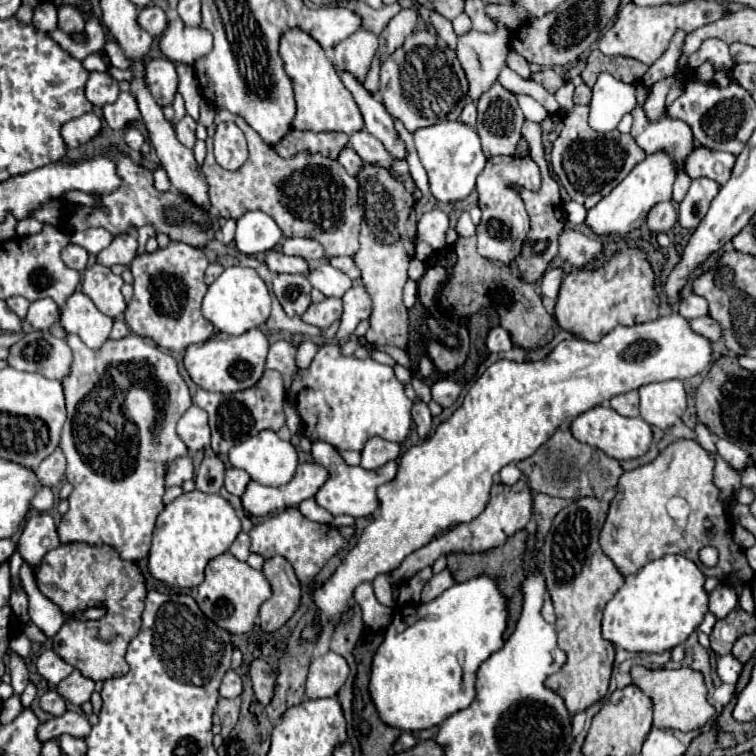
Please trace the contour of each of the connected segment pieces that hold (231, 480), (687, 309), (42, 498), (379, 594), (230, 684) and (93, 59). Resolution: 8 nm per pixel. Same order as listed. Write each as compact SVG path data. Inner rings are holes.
M238 468L226 470L224 488L226 488L230 494L240 496L240 494L246 490L246 484L248 484L248 482L250 482L250 476L248 476L244 470L238 470Z
M690 294L688 298L680 300L680 314L688 320L706 316L708 314L708 302L698 294Z
M44 486L32 500L32 506L36 510L42 510L42 512L48 512L52 506L54 506L54 496L52 496L52 490L48 486Z
M380 574L376 576L376 580L372 582L374 586L374 594L378 598L380 604L388 606L388 608L394 608L394 596L392 596L392 584L390 584L390 576L388 574Z
M228 670L222 680L222 686L220 686L220 696L222 698L236 698L236 696L240 696L240 692L242 692L240 676L234 670Z
M104 52L90 54L82 64L84 64L84 68L86 68L86 70L108 70L108 68L110 68L110 62L106 62Z

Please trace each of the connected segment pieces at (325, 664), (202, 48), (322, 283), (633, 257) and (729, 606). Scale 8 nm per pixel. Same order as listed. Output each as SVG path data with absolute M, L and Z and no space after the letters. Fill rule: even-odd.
M326 652L312 660L308 680L306 680L306 696L308 698L332 698L338 694L348 676L346 660L336 652Z
M180 18L170 22L162 40L160 50L172 62L194 64L200 56L206 56L212 50L212 34L204 28L190 28Z
M320 264L318 268L314 268L308 274L308 280L324 296L334 296L334 298L342 298L342 294L352 286L352 280L344 276L344 272L340 272L338 268L332 268L330 264Z
M622 250L598 270L574 270L560 286L554 306L558 326L580 340L600 342L616 326L632 326L658 316L660 298L654 288L654 272L642 250Z
M728 582L718 584L712 592L710 592L710 602L708 602L708 610L716 616L716 620L722 620L724 616L728 616L738 604L738 596L734 592L734 586Z

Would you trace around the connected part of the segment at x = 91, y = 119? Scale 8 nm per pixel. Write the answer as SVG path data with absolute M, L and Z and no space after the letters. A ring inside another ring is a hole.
M88 112L88 114L82 114L82 116L66 122L62 126L62 138L68 148L78 148L78 146L84 146L86 142L90 142L94 136L98 136L100 128L102 128L100 118L94 112Z

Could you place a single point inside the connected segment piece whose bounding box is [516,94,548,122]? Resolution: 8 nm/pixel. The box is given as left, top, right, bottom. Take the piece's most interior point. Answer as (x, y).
(532, 110)

